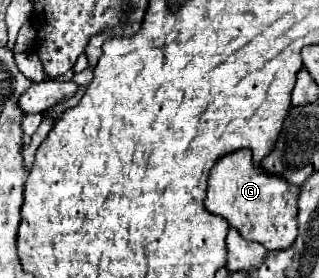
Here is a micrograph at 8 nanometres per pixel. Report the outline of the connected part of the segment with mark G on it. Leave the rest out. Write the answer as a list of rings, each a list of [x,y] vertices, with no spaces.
[[[242,148],[218,158],[212,166],[204,206],[208,212],[226,218],[230,226],[238,228],[244,240],[264,244],[268,250],[284,250],[298,236],[298,194],[300,186],[256,166],[252,150]]]

